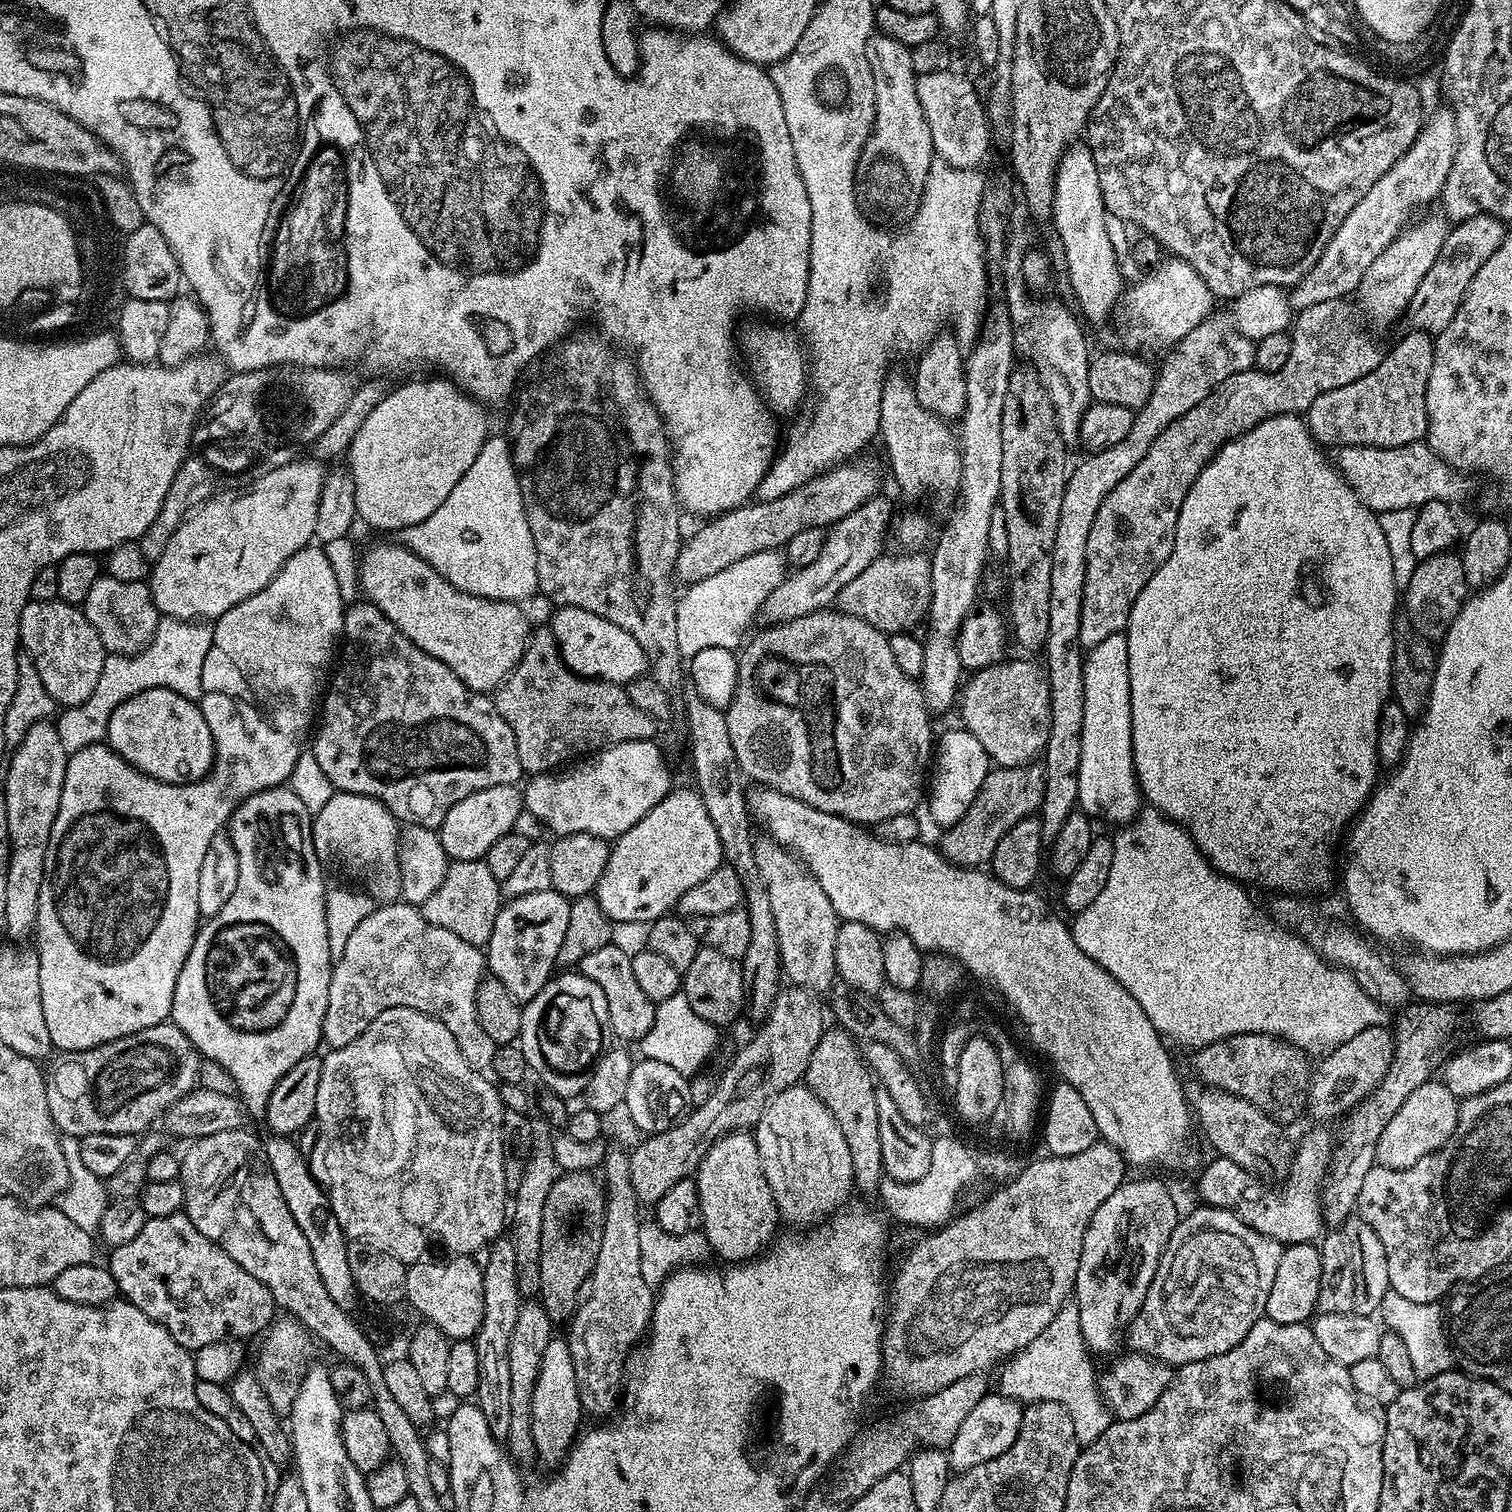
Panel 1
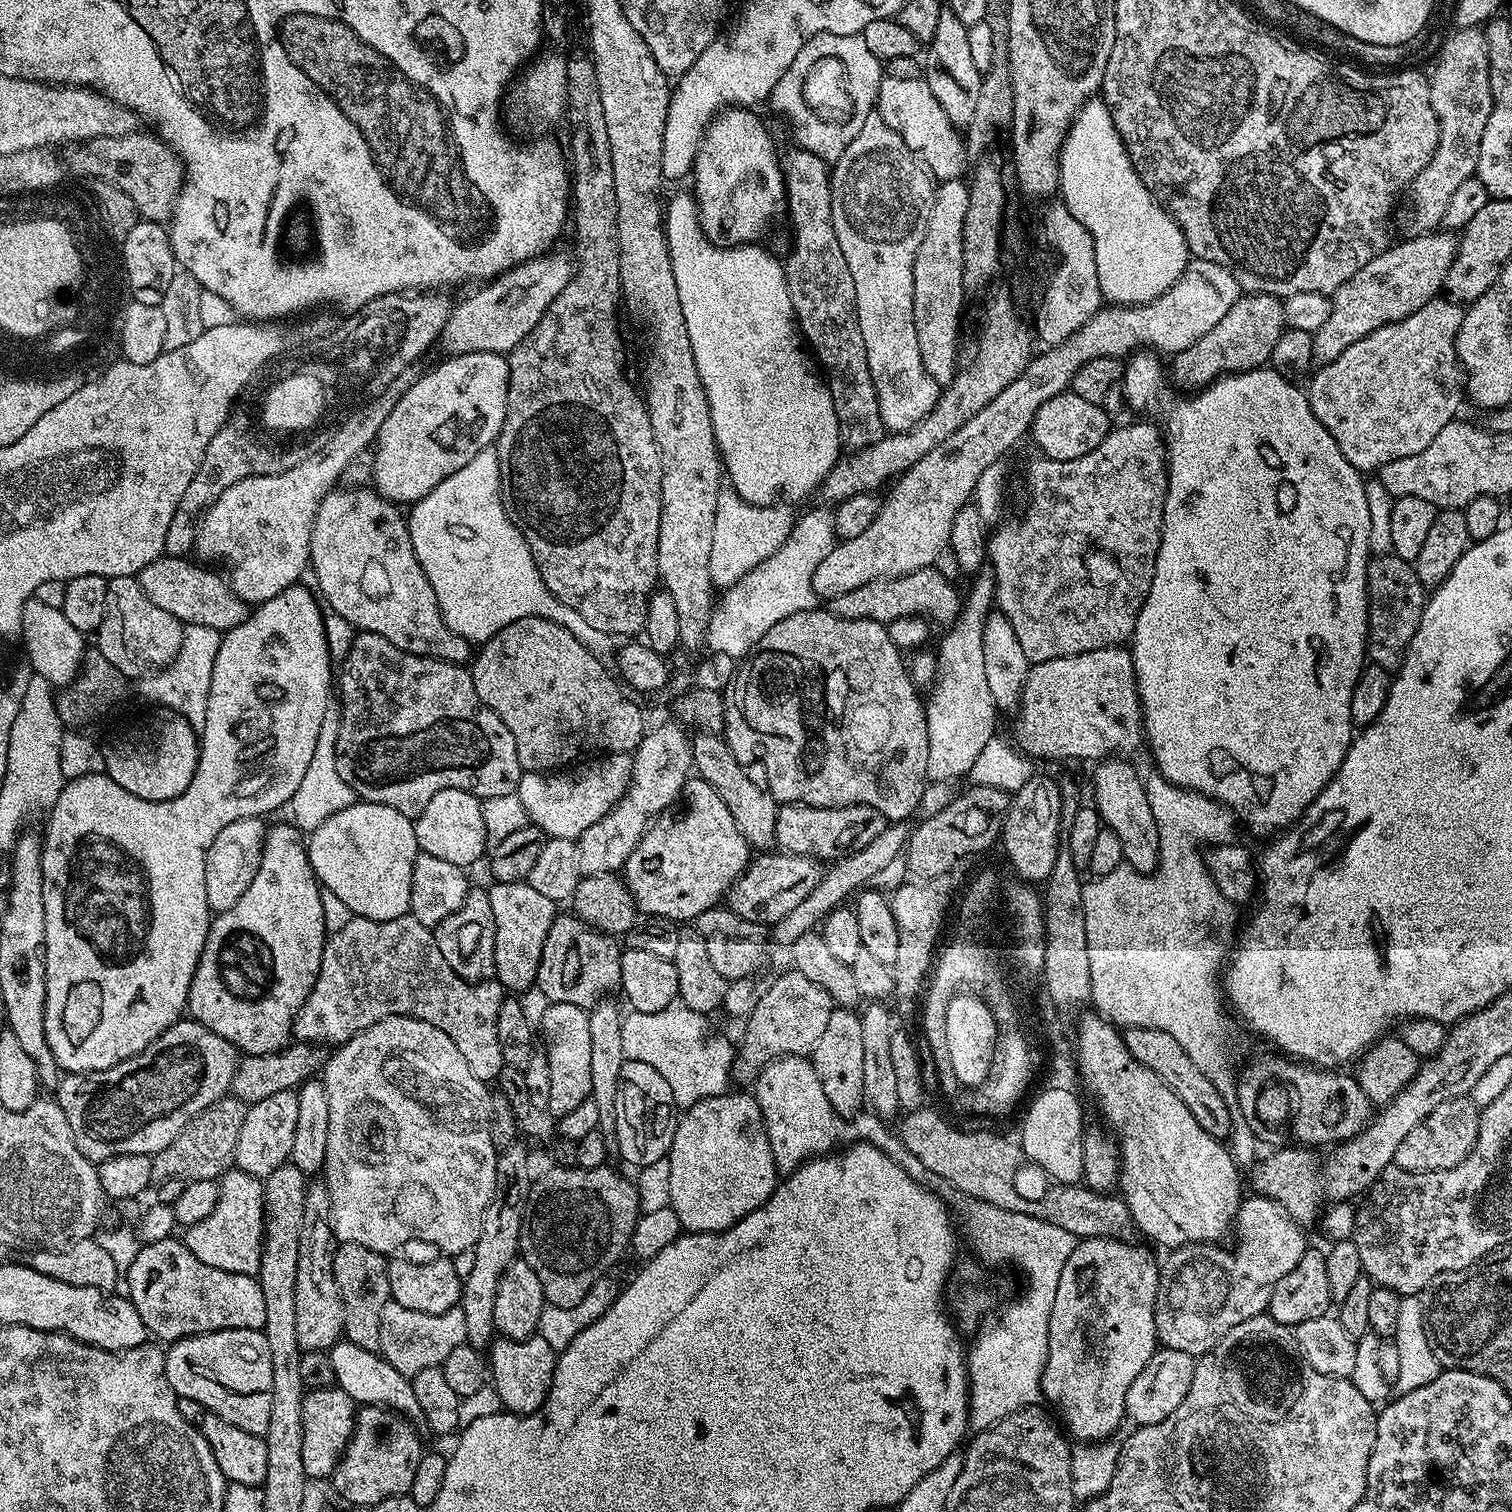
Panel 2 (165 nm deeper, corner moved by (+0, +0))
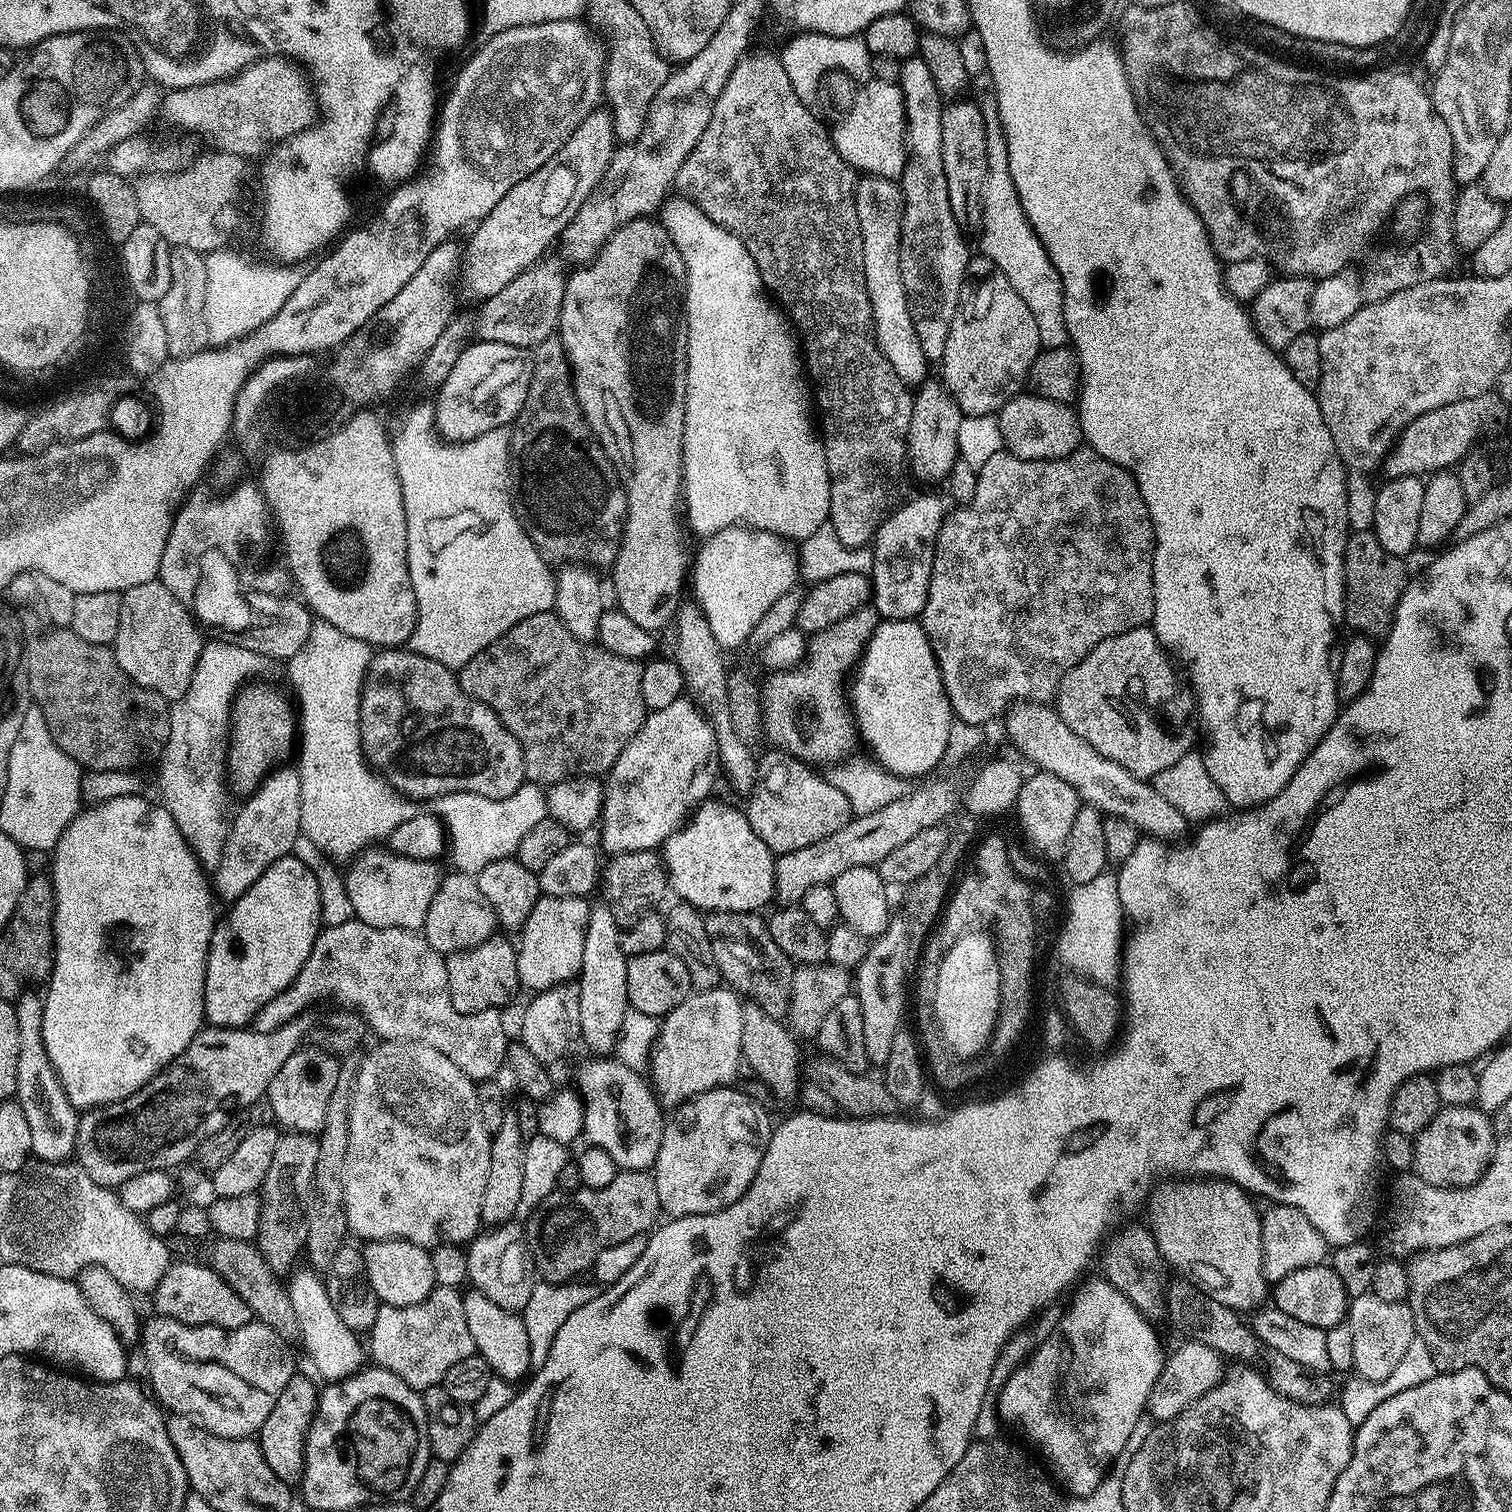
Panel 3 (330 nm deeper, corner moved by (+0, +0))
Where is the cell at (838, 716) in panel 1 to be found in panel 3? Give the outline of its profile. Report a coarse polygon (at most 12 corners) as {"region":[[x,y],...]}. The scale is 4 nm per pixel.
{"region":[[863,604],[760,684],[762,736],[809,766],[857,751],[846,677],[880,621]]}

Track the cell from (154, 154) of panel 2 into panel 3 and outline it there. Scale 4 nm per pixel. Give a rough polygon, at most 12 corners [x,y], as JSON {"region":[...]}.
{"region":[[212,150],[134,184],[168,245],[223,249],[245,164]]}

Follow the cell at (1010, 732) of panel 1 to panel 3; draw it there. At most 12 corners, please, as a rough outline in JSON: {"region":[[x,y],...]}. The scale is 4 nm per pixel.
{"region":[[1151,627],[1098,642],[1054,707],[1151,781],[1198,736]]}

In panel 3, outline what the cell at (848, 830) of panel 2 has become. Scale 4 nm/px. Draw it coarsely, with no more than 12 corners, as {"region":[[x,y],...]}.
{"region":[[776,754],[747,797],[772,853],[814,846],[854,813],[846,795]]}

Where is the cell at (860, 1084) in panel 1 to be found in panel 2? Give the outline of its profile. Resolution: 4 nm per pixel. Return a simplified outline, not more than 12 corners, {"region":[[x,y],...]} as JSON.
{"region":[[833,1007],[810,1059],[837,1117],[861,1111],[862,1022]]}

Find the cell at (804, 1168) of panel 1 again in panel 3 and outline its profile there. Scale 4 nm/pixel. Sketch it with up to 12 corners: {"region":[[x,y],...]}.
{"region":[[744,1004],[743,1063],[780,1100],[802,1081],[797,1037]]}

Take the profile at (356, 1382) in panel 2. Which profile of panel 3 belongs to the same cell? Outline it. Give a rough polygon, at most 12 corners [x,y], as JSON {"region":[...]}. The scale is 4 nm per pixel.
{"region":[[325,1279],[287,1283],[301,1343],[323,1381],[359,1372],[366,1350],[334,1309]]}

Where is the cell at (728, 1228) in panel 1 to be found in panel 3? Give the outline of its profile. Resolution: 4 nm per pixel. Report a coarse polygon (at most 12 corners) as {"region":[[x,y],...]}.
{"region":[[736,1086],[667,1117],[654,1175],[665,1217],[742,1198],[773,1121]]}

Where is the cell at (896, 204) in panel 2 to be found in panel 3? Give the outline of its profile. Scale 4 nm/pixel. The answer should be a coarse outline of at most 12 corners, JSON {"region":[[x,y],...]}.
{"region":[[861,175],[856,213],[876,344],[904,384],[929,379],[902,286],[904,192]]}

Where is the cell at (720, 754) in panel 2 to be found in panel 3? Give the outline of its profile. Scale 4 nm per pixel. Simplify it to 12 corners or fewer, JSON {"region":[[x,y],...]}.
{"region":[[694,602],[674,617],[687,695],[714,730],[718,764],[736,792],[758,779],[753,749],[734,734],[729,669]]}

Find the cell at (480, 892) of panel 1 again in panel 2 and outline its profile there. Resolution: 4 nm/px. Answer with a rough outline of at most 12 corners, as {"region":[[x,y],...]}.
{"region":[[482,887],[436,925],[446,966],[491,980],[494,910]]}

